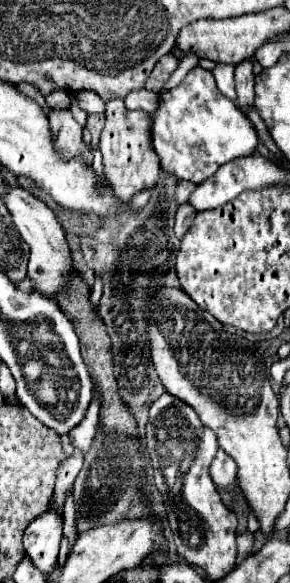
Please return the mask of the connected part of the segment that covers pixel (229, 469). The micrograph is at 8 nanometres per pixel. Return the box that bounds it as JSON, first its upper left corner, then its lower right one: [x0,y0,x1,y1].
[211,450,237,490]

